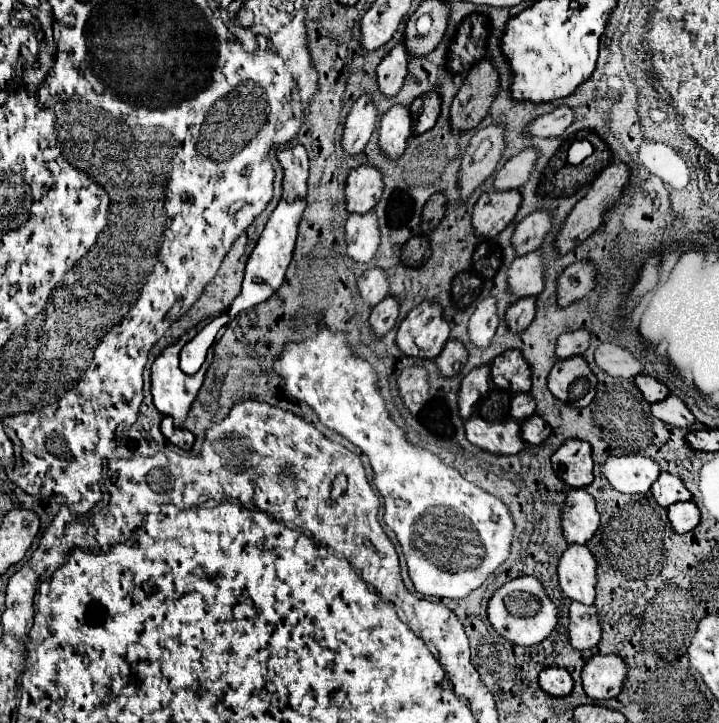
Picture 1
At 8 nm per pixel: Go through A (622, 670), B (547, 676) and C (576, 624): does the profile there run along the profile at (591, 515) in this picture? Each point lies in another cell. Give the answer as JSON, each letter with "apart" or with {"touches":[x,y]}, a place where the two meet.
{"A":"apart","B":"apart","C":"apart"}

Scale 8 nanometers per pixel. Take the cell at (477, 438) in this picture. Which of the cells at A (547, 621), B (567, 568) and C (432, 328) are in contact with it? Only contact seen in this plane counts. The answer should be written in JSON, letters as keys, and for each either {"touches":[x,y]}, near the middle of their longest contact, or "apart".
{"A":"apart","B":"apart","C":"apart"}

